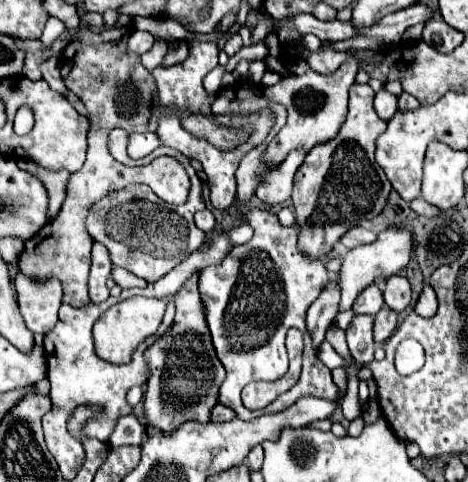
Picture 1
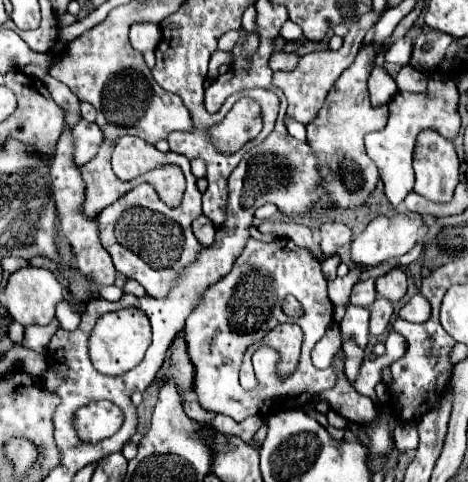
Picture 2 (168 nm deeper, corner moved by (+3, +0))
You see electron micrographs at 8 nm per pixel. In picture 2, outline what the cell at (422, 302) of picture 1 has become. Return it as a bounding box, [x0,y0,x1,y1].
[399,293,431,323]

